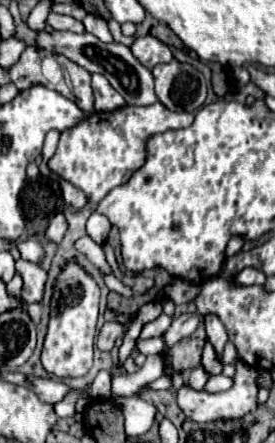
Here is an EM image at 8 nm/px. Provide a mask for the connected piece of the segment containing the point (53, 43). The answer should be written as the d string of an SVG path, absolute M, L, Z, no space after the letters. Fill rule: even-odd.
M39 31L39 39L37 39L37 47L51 51L51 53L61 53L67 59L75 61L77 65L81 65L83 69L91 71L91 73L101 73L115 91L121 93L121 97L125 99L127 105L135 105L135 107L149 107L157 101L155 89L153 89L153 75L149 69L145 69L131 53L129 47L121 45L121 43L103 43L99 41L95 35L91 33L65 33L65 31L53 31L51 35L45 31Z

